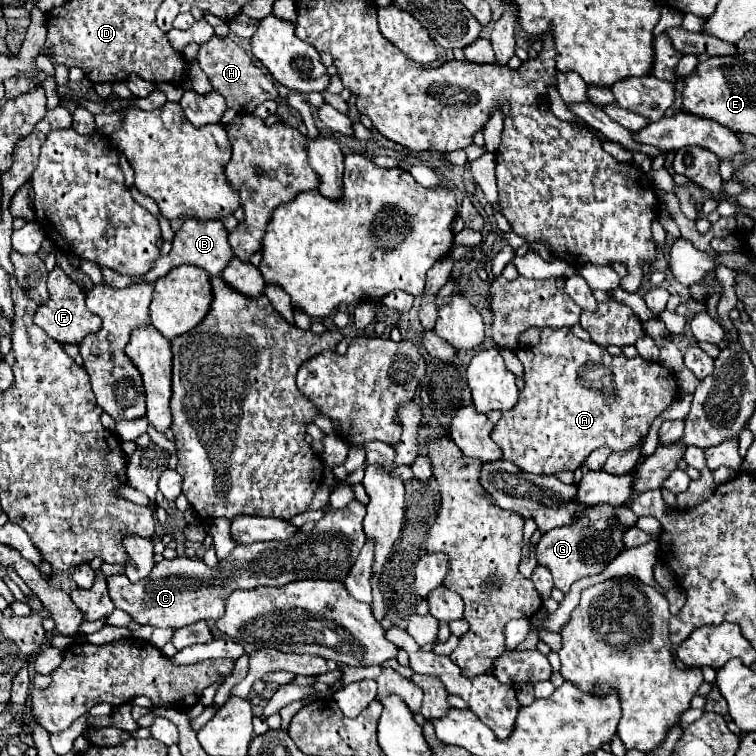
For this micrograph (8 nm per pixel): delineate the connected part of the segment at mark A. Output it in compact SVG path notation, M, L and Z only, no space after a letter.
M553 327L541 329L541 341L539 341L537 345L533 345L533 347L519 347L519 349L515 351L515 355L517 355L519 361L523 363L523 373L525 373L525 375L523 375L523 381L525 381L525 389L519 393L519 403L517 403L513 409L501 413L499 423L493 425L491 439L493 439L493 441L499 445L499 449L503 451L503 459L515 463L515 465L517 465L521 471L525 471L525 473L553 475L553 473L561 473L561 471L575 471L575 469L585 461L585 457L587 457L593 449L597 449L597 447L601 447L601 445L607 445L607 447L611 447L613 451L631 451L631 449L635 449L635 447L639 447L639 445L643 443L643 439L645 439L647 433L649 433L651 423L653 423L653 421L673 403L673 399L677 397L677 377L675 377L671 371L667 373L667 367L663 367L661 363L645 361L643 357L627 359L625 355L621 355L621 357L617 357L617 359L612 359L615 356L609 355L607 349L601 349L601 347L595 345L595 343L585 343L585 341L581 341L581 339L575 337L575 335L571 333L571 329L567 329L567 327L563 327L563 329L553 329Z

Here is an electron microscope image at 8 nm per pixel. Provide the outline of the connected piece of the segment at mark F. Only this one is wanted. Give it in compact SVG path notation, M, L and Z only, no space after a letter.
M55 267L49 277L47 277L47 289L49 289L49 301L39 305L35 311L35 325L39 325L51 339L59 341L59 343L71 343L71 345L79 345L89 333L99 331L101 327L101 319L97 315L93 315L91 311L87 311L85 307L85 291L71 281L59 267Z

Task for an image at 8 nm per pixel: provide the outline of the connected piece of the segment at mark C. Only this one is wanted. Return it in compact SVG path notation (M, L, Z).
M359 501L349 503L345 509L329 511L321 521L315 523L313 531L309 535L301 537L301 531L297 531L289 541L267 541L267 543L251 543L247 547L235 547L225 559L219 561L217 567L207 567L201 559L189 559L189 557L177 557L173 561L161 561L153 567L151 579L143 579L137 583L131 583L125 575L111 575L107 577L107 589L109 597L115 603L117 609L131 615L131 619L139 625L149 627L163 627L163 629L179 629L191 623L197 623L201 619L219 619L225 611L225 599L237 591L237 589L255 589L263 585L287 585L291 581L299 579L335 579L343 581L349 575L351 563L355 563L363 543L363 515L365 507Z

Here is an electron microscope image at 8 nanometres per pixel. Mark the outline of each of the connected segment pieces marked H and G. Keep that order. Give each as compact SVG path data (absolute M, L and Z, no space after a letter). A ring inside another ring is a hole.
M211 37L207 43L201 45L197 62L201 65L204 73L209 77L213 89L221 95L227 95L227 107L235 109L239 115L251 113L259 103L277 99L277 87L269 77L263 75L263 71L247 57L247 53L233 43L231 39L219 39Z
M599 505L599 507L591 507L589 511L585 511L577 523L543 533L541 541L537 543L537 563L545 565L551 571L557 589L567 593L569 587L577 579L601 573L607 567L607 563L613 561L621 553L623 535L619 533L617 527L609 527L607 521L611 517L615 517L615 507ZM587 523L589 523L589 529L587 529Z

